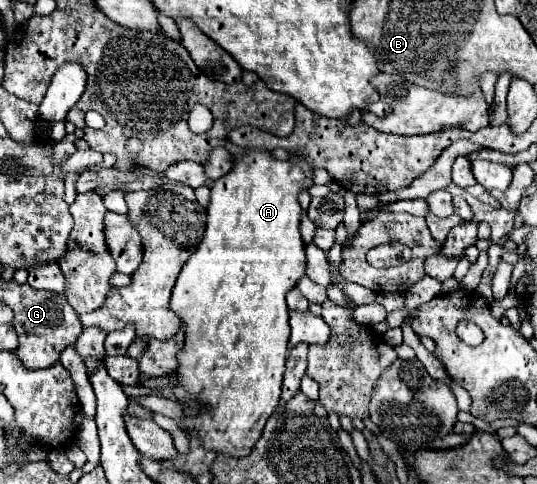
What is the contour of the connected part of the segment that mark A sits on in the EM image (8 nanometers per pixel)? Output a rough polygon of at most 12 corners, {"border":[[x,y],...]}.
{"border":[[245,148],[171,308],[185,426],[247,456],[279,404],[305,172]]}

